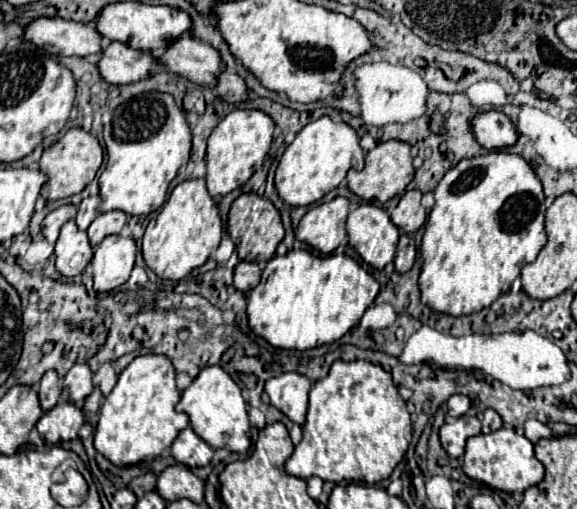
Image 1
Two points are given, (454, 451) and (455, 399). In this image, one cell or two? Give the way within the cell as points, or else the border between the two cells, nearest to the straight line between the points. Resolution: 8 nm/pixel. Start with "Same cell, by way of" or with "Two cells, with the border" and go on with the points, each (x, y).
Two cells, with the border (448, 419), (453, 420), (456, 418), (460, 418), (460, 416), (465, 416), (470, 413)

